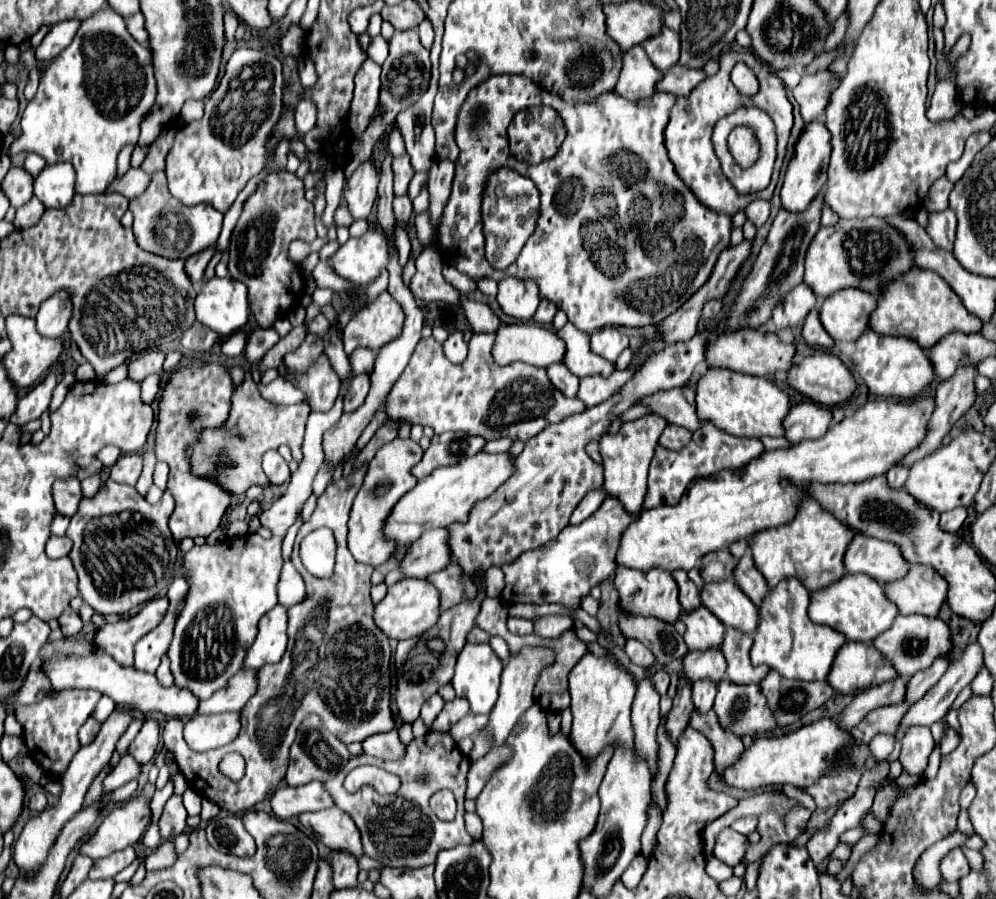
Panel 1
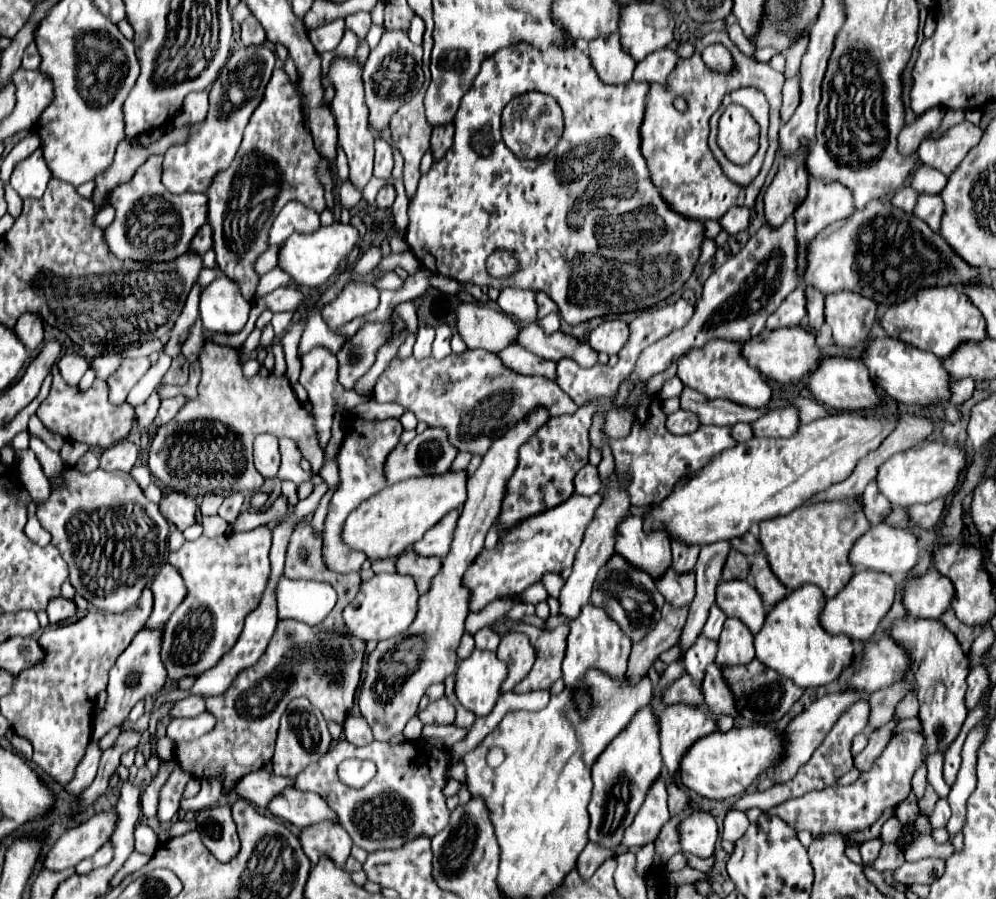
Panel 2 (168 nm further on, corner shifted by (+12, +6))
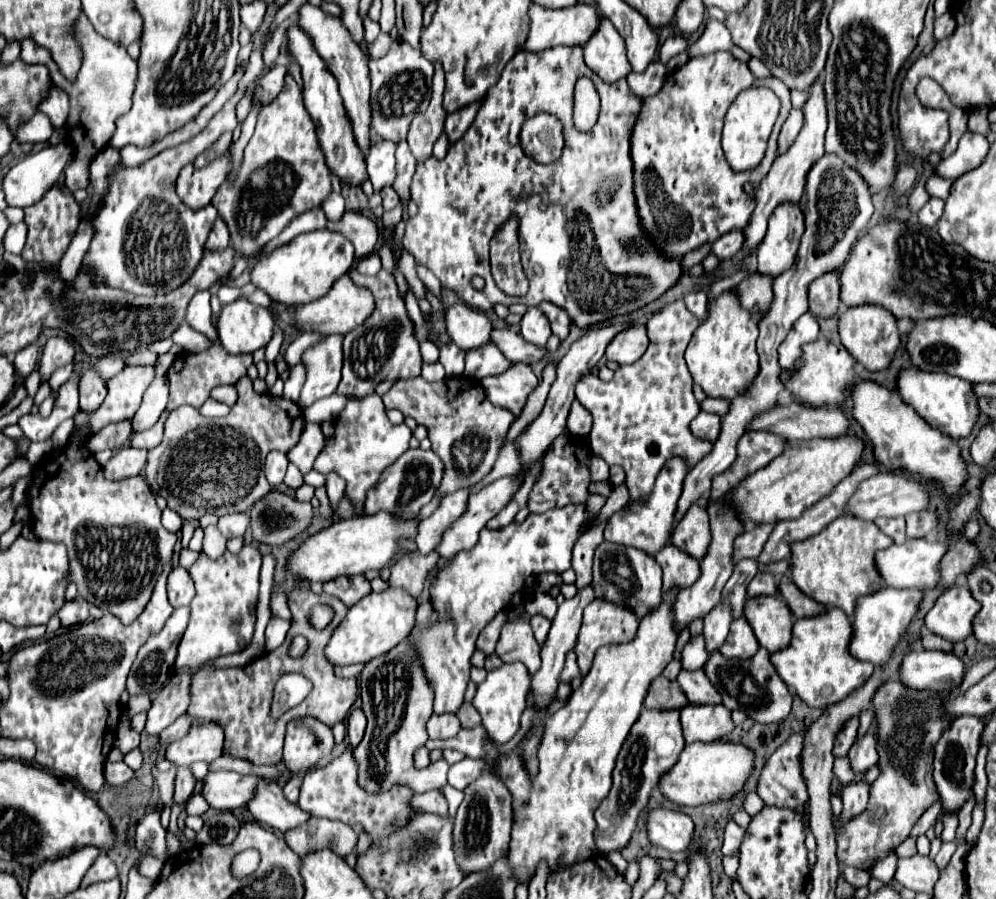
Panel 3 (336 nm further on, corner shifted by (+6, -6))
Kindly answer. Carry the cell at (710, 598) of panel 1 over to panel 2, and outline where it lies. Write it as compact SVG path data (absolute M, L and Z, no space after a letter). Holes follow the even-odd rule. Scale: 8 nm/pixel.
M721 581L717 587L717 605L729 615L741 619L755 635L761 631L767 609L753 583L747 581Z

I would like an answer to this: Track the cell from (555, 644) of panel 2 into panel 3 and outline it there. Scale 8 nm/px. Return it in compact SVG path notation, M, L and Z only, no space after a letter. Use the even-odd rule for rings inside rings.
M569 651L567 653L567 661L565 661L565 667L563 667L563 675L559 677L561 683L569 683L573 677L579 675L579 667L577 667L577 661L575 661L575 651Z

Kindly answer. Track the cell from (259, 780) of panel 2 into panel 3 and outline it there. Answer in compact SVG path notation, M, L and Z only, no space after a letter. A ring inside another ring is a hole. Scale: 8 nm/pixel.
M215 771L205 777L203 797L215 809L223 809L223 811L243 809L255 797L259 779L267 779L267 783L275 783L275 779L269 777L239 775L233 771Z

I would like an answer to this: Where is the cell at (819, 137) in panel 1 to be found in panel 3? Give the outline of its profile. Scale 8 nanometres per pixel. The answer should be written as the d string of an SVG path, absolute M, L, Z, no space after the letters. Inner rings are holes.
M781 203L773 211L769 219L767 235L759 245L757 271L773 277L779 277L783 271L787 271L787 267L791 267L795 261L803 231L805 225L803 225L803 213L799 205Z

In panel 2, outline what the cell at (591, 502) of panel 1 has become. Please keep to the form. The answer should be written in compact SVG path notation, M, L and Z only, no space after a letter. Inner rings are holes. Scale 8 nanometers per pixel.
M587 463L575 477L575 493L579 495L595 495L601 489L601 479L597 467Z

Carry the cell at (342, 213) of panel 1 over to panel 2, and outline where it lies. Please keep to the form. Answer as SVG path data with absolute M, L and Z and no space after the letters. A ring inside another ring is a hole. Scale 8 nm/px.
M345 180L339 187L339 195L342 205L347 209L354 207L362 198L362 192L357 190L349 180Z

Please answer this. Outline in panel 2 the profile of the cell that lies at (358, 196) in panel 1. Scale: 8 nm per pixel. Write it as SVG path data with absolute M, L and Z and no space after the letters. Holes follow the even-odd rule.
M337 57L333 59L329 67L327 81L335 87L335 97L331 101L331 111L337 119L339 127L339 143L349 159L349 169L351 169L351 183L357 189L363 189L367 181L371 179L373 171L373 135L369 131L369 111L365 105L363 97L363 81L361 81L361 65L357 59L347 59L347 57Z

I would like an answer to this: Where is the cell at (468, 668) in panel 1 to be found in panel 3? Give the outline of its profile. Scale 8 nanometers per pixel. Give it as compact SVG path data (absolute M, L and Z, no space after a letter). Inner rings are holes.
M503 663L501 667L487 673L487 679L477 685L477 693L473 697L473 707L483 717L483 727L497 743L507 743L519 729L519 717L527 705L531 677L523 663Z

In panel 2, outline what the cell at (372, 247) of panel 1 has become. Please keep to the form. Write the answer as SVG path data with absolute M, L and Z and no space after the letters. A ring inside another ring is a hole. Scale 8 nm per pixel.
M333 223L327 227L319 227L317 231L305 235L305 233L293 233L279 249L279 261L277 267L285 271L297 285L305 287L319 287L323 285L337 269L337 265L353 251L353 245L357 243L359 233L353 225L345 223Z

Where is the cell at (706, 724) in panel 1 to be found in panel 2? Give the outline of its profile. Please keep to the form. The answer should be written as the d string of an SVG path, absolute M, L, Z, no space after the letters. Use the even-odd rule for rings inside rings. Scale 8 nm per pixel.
M683 673L679 679L675 679L671 685L667 685L661 693L661 701L665 705L673 705L673 703L697 703L701 705L701 689L695 687L693 679L689 679L687 673Z

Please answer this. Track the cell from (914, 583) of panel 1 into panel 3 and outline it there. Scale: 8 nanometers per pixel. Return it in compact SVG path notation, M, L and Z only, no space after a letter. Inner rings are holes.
M953 585L925 615L925 627L951 643L963 641L973 633L971 621L977 611L979 603L971 597L969 589L965 585Z

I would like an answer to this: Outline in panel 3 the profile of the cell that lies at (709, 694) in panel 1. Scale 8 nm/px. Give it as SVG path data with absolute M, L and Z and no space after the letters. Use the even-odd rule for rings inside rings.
M719 603L705 619L705 647L707 647L707 655L711 655L711 651L719 651L721 645L727 639L729 633L729 625L731 625L731 607L727 603Z

